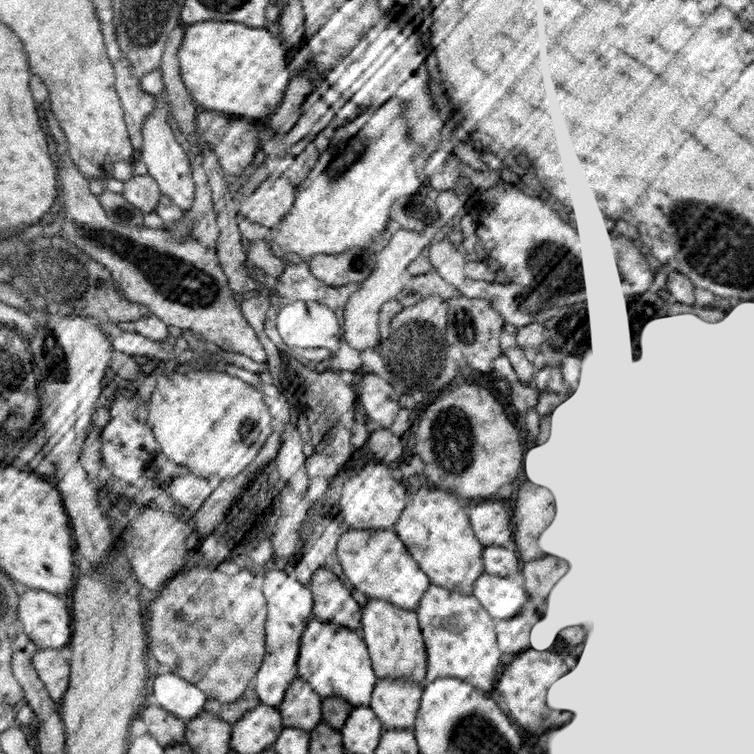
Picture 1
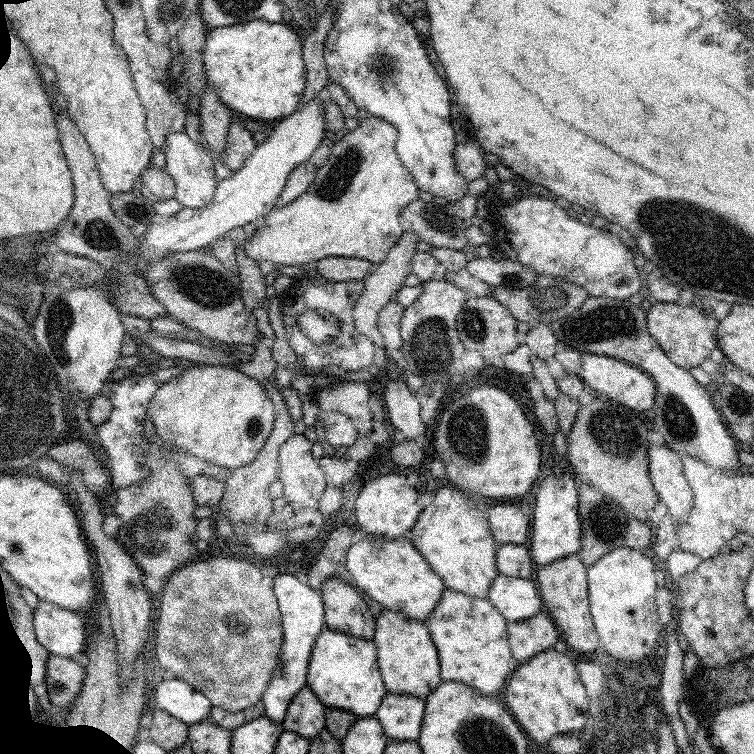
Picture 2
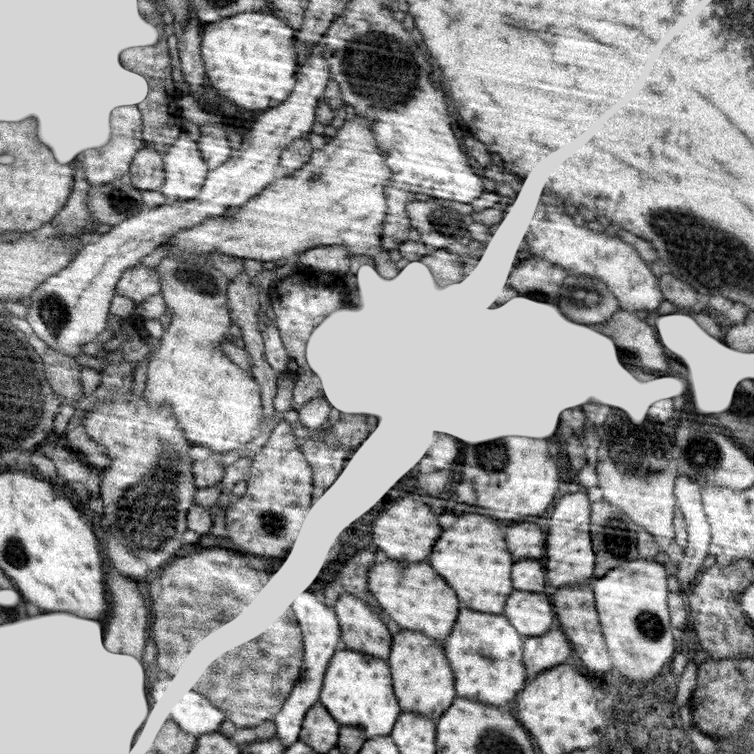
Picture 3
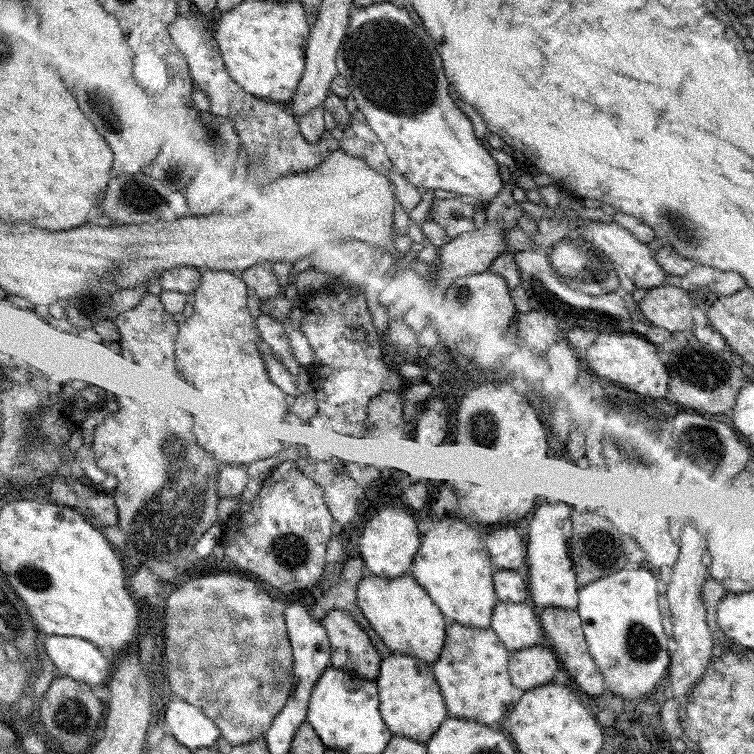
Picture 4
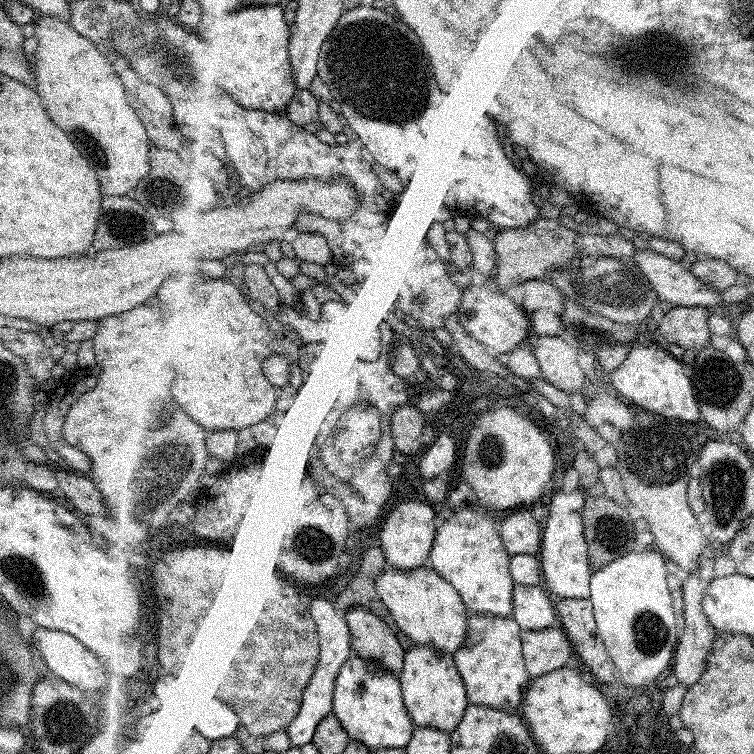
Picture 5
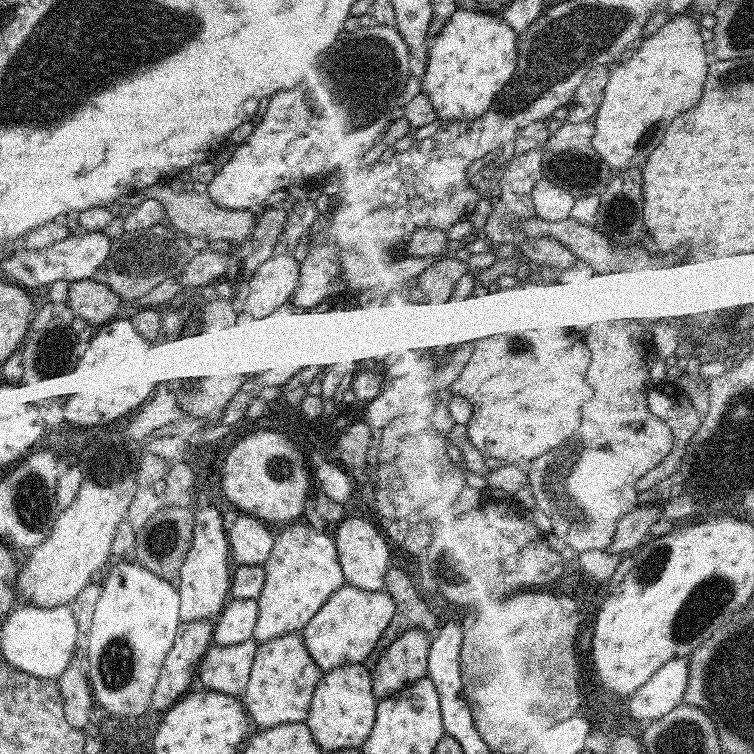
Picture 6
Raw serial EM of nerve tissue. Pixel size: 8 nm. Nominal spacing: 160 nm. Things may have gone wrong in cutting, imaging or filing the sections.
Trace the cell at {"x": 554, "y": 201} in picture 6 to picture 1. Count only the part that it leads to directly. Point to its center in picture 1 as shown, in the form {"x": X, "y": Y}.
{"x": 168, "y": 164}

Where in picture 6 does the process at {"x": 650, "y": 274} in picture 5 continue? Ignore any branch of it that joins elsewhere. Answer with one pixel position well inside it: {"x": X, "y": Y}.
{"x": 77, "y": 258}

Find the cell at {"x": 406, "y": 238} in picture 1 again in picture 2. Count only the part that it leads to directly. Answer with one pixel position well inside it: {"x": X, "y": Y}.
{"x": 388, "y": 277}

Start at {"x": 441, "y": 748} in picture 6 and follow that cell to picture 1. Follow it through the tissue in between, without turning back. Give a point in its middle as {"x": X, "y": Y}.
{"x": 302, "y": 709}

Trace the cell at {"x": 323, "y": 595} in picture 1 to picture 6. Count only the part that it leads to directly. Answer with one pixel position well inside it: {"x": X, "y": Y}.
{"x": 405, "y": 662}

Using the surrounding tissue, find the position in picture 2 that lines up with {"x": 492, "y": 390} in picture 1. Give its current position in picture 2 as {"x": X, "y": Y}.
{"x": 511, "y": 388}

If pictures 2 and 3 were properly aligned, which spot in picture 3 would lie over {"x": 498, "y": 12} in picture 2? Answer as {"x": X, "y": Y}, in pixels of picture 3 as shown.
{"x": 494, "y": 9}

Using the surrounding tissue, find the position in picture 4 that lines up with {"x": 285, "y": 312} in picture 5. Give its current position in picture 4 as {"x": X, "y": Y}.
{"x": 304, "y": 324}

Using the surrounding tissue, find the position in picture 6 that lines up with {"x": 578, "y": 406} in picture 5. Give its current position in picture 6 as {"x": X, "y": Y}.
{"x": 194, "y": 412}

